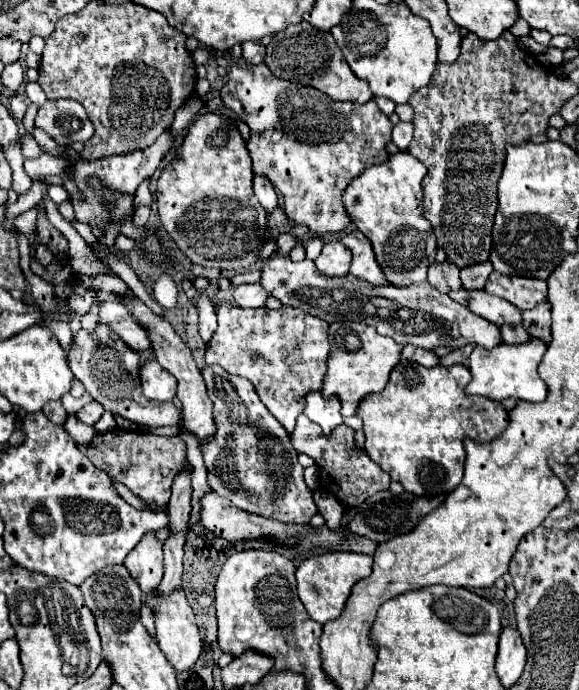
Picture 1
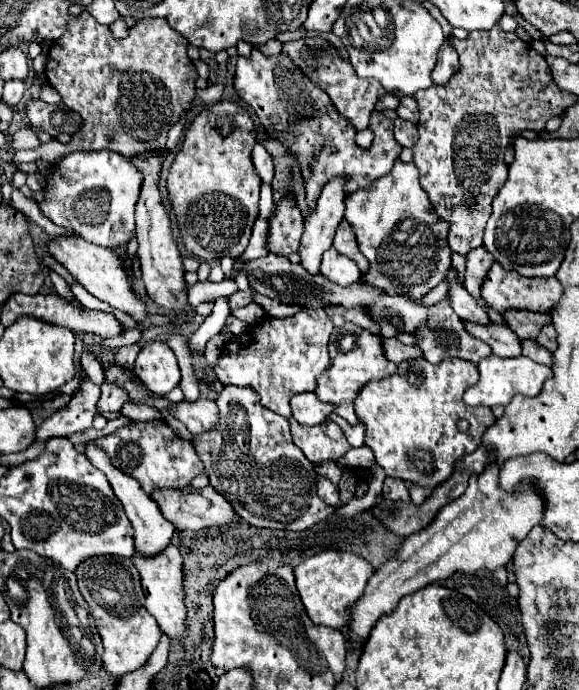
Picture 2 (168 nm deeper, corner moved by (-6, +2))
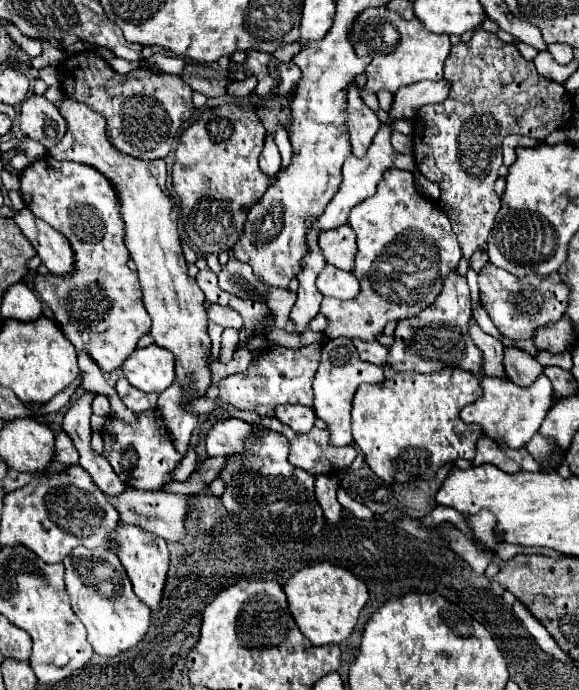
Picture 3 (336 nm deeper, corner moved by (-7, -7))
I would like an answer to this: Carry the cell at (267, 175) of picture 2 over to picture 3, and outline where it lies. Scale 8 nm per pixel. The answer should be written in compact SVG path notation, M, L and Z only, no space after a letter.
M272 135L266 137L266 145L264 145L264 151L260 155L260 169L268 177L274 177L278 173L278 169L280 169L280 153L278 153L278 147L276 147Z

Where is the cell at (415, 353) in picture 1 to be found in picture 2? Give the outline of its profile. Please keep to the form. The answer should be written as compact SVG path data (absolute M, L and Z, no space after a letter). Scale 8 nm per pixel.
M383 338L381 342L383 342L385 358L395 364L401 364L403 360L409 360L409 358L421 358L421 350L417 346L405 346L395 338Z

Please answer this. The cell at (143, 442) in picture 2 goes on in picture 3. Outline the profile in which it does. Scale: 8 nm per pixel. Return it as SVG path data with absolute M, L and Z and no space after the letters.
M154 409L140 413L138 423L126 425L114 417L110 417L102 431L104 437L104 457L114 467L116 475L130 487L140 491L160 491L166 483L174 481L172 471L180 465L182 455L172 447L172 439L164 427L162 415Z

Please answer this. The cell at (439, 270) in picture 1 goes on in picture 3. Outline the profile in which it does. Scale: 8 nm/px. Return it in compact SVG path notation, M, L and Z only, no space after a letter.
M476 321L468 323L468 333L472 335L472 341L476 343L476 347L484 353L484 375L502 377L504 375L504 367L502 367L504 345L496 337L484 333Z

